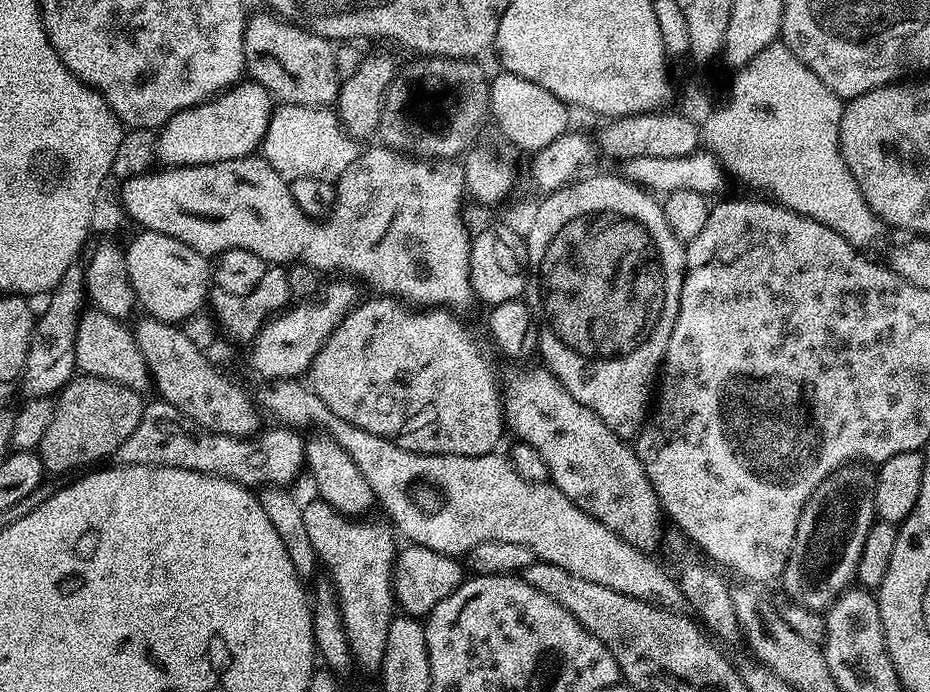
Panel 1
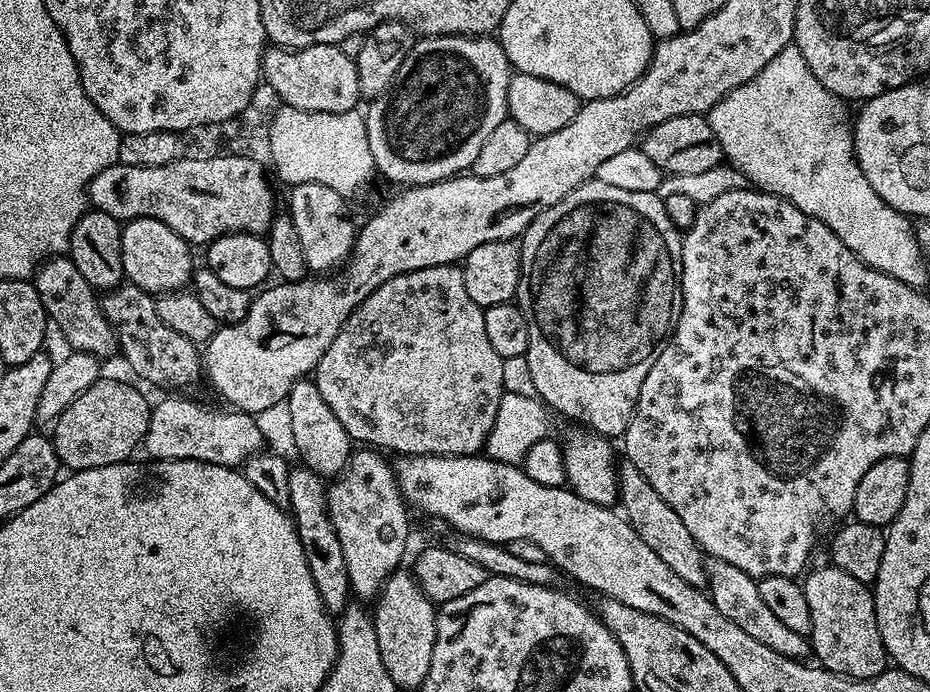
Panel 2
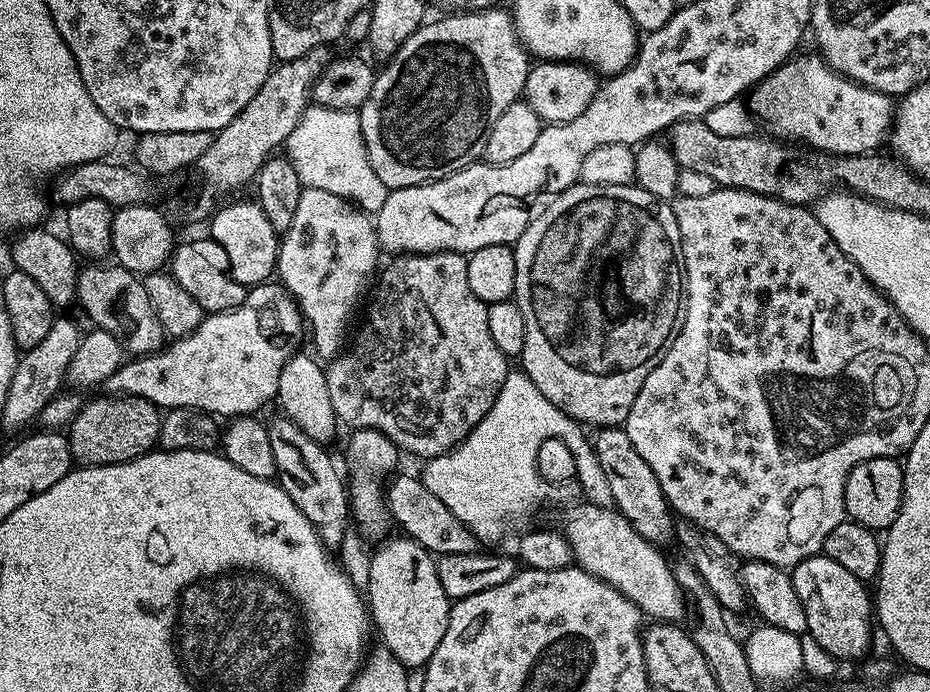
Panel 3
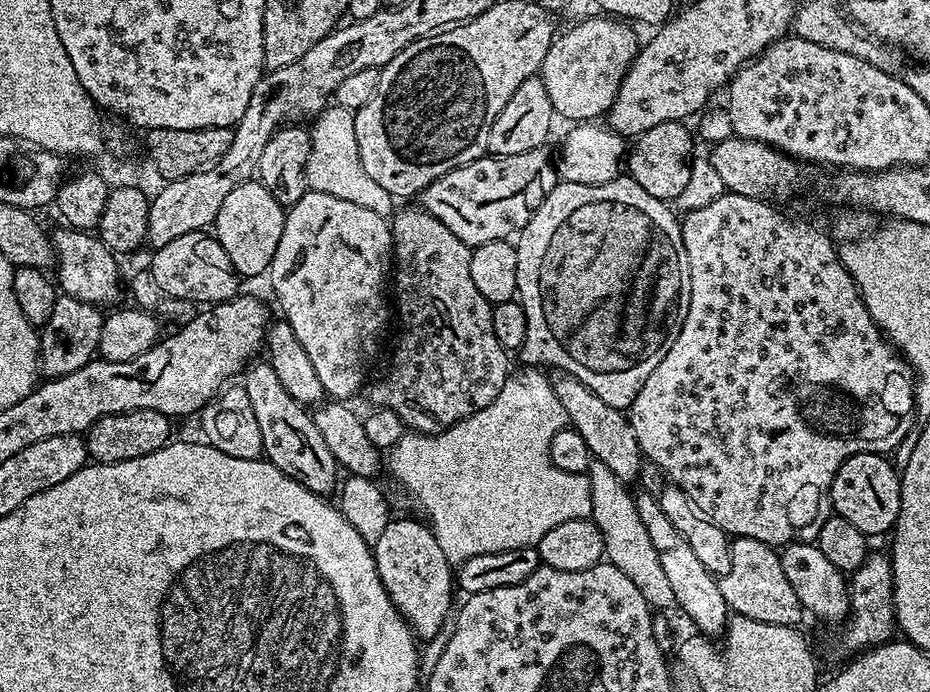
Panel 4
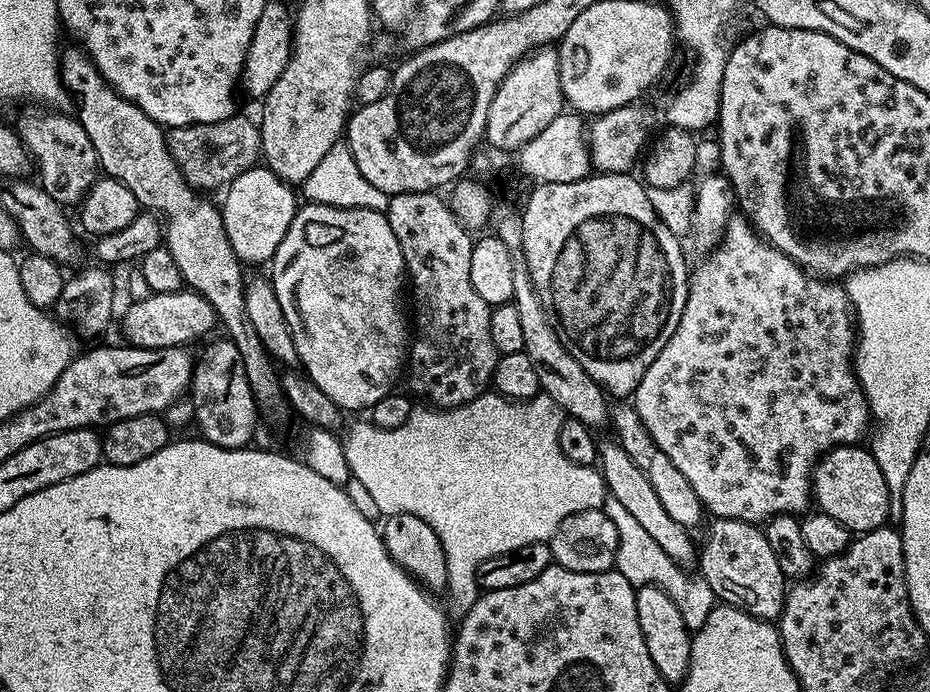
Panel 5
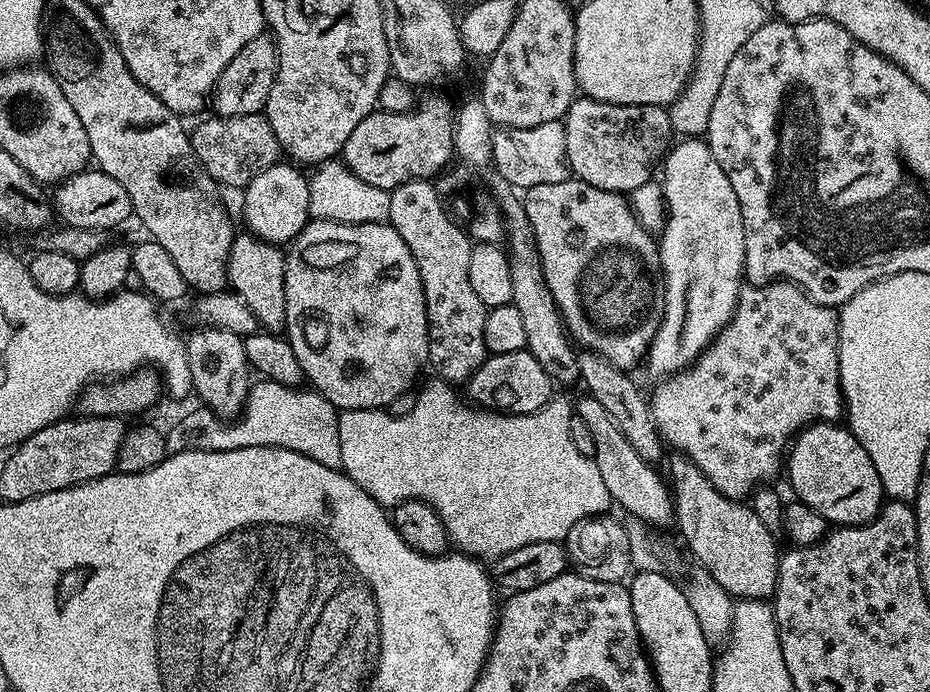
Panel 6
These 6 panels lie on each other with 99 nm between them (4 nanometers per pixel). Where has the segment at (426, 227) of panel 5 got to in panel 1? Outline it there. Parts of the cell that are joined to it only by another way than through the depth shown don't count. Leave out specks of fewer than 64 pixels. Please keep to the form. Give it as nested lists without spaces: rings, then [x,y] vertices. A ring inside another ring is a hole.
[[[383,294],[377,295],[376,300],[368,300],[357,303],[356,307],[349,310],[346,318],[342,318],[340,325],[330,334],[330,338],[318,350],[314,358],[312,367],[306,373],[307,383],[310,385],[312,392],[338,414],[338,418],[346,418],[354,426],[362,430],[370,430],[370,434],[378,434],[378,438],[386,438],[402,450],[410,450],[418,454],[430,454],[431,456],[491,456],[497,451],[500,439],[506,436],[506,425],[504,422],[504,406],[502,403],[502,388],[496,384],[496,372],[492,369],[492,364],[488,361],[486,353],[480,349],[478,341],[472,337],[472,332],[459,320],[455,311],[449,310],[443,306],[432,306],[427,310],[412,310],[405,307],[401,301]]]

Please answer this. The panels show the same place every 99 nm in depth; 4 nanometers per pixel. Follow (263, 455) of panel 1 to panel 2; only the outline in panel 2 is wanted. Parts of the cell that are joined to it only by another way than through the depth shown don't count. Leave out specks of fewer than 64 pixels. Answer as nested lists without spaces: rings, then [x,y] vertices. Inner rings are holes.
[[[168,394],[165,400],[155,401],[150,418],[150,426],[144,435],[143,451],[149,452],[152,460],[197,460],[207,464],[217,464],[227,468],[239,469],[250,457],[256,455],[265,447],[264,432],[255,415],[251,412],[239,410],[224,410],[218,412],[214,408],[207,408],[196,400],[187,400],[184,396]]]

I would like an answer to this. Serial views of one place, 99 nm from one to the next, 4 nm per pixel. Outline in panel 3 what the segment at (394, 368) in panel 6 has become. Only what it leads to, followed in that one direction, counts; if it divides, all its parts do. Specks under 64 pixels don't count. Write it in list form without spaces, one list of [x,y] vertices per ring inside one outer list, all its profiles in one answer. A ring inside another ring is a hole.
[[[304,188],[303,191],[301,191],[300,197],[298,198],[298,210],[294,214],[294,222],[290,222],[288,231],[283,233],[282,239],[280,240],[280,254],[276,258],[276,272],[278,273],[279,283],[295,298],[296,304],[300,307],[300,312],[304,316],[307,331],[310,333],[310,340],[312,336],[312,344],[316,347],[316,349],[314,349],[315,355],[319,357],[321,361],[331,361],[332,357],[339,356],[342,349],[345,347],[346,337],[349,335],[348,323],[351,322],[352,315],[355,314],[356,307],[360,304],[360,299],[362,299],[363,296],[365,299],[366,293],[369,291],[370,285],[377,275],[378,264],[376,268],[376,259],[378,259],[379,256],[382,256],[382,249],[376,237],[376,226],[373,217],[369,215],[369,213],[357,208],[355,204],[350,203],[348,200],[338,198],[338,194],[330,194],[330,190]]]

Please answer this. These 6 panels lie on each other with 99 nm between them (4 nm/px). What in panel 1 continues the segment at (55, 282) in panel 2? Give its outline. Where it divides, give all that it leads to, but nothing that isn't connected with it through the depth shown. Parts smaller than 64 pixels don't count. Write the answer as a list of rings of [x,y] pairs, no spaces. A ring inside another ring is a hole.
[[[94,306],[85,309],[75,332],[76,366],[83,375],[106,378],[142,394],[151,389],[151,376],[138,349],[135,333],[126,327],[123,321],[98,311]]]

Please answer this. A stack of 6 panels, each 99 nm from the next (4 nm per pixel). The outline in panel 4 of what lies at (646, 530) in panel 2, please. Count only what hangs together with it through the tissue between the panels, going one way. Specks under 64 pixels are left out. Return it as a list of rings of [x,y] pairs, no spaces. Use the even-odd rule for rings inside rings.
[[[563,374],[555,378],[557,380],[552,384],[551,395],[555,403],[566,410],[569,425],[576,428],[582,438],[586,438],[586,446],[590,446],[592,459],[606,462],[615,477],[623,484],[631,485],[632,480],[639,478],[640,464],[642,465],[638,438],[634,438],[631,419],[621,409],[610,406],[598,394],[594,394],[594,390],[582,386],[578,378]]]

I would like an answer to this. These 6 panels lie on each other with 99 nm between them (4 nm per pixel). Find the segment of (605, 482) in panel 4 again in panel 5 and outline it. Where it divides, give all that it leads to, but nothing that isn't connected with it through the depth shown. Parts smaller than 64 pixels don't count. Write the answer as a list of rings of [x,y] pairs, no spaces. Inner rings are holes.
[[[612,500],[607,505],[606,511],[614,522],[614,526],[618,526],[618,554],[614,565],[615,571],[620,572],[622,578],[626,578],[626,582],[630,582],[636,588],[653,584],[666,590],[674,606],[678,606],[678,611],[682,613],[682,622],[686,622],[690,630],[703,626],[710,618],[712,608],[715,608],[718,603],[714,590],[710,590],[703,576],[699,574],[691,576],[687,567],[674,562],[674,558],[670,558],[670,554],[666,554],[666,550],[662,550],[662,546],[658,546],[654,538],[650,538],[650,534],[634,519],[634,514],[630,514],[626,506],[622,506],[622,502]]]

